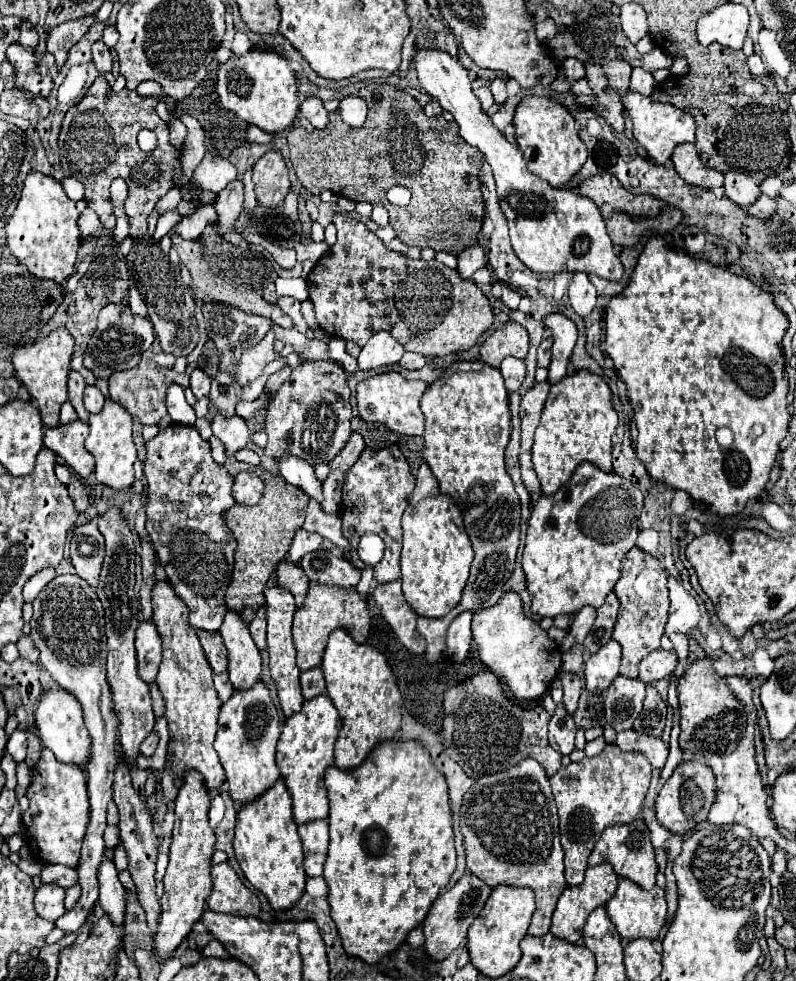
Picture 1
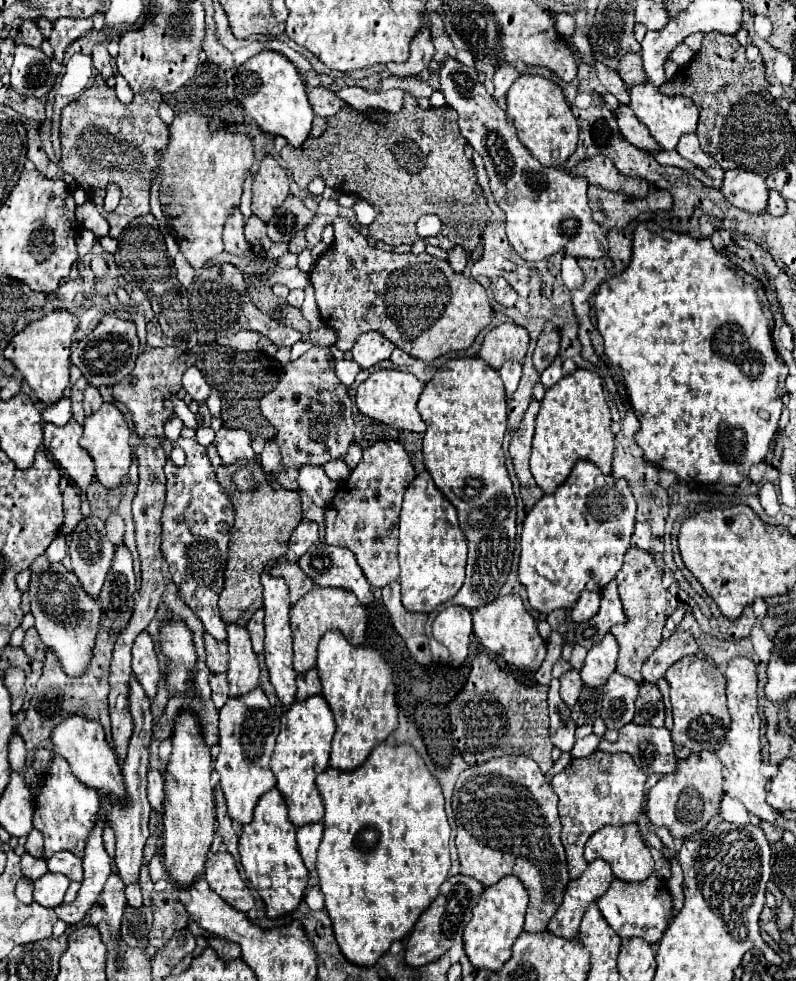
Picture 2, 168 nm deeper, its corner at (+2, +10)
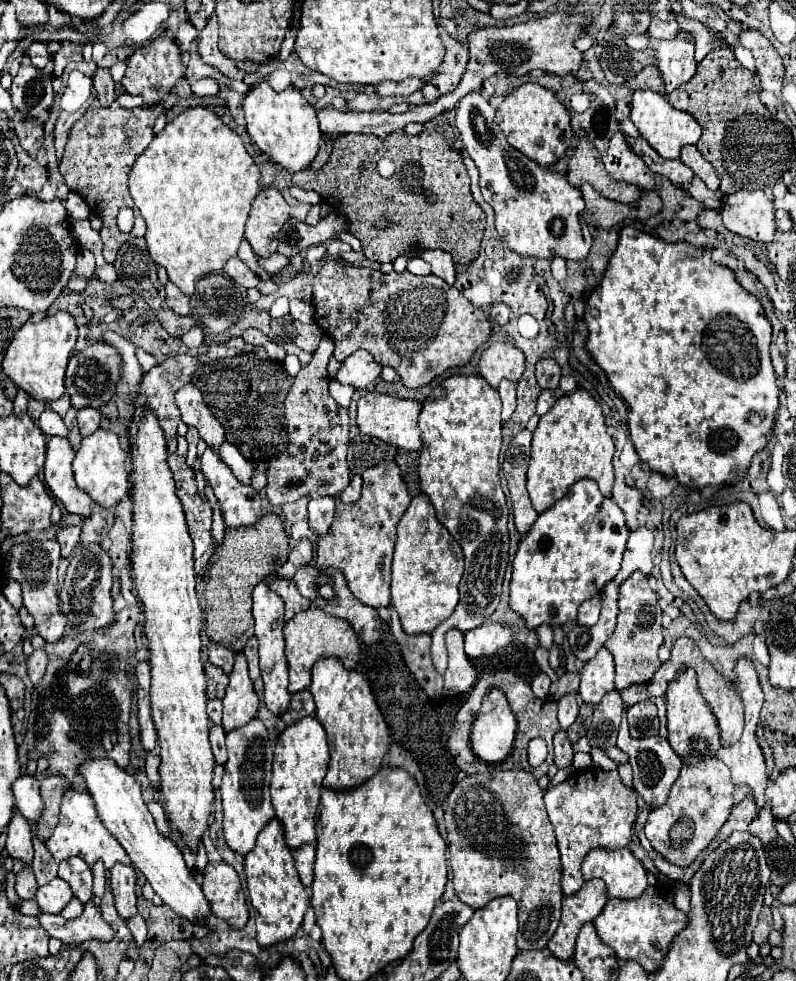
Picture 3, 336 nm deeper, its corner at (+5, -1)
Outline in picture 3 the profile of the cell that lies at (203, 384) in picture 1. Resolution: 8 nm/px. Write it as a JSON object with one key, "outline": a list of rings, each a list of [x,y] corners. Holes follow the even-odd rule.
{"outline":[[[187,383],[185,387],[181,387],[175,395],[177,407],[181,409],[181,421],[185,425],[193,425],[199,431],[199,437],[207,443],[209,449],[217,451],[219,455],[219,447],[227,441],[225,439],[225,427],[215,419],[215,415],[209,411],[207,403],[203,401],[201,391]]]}

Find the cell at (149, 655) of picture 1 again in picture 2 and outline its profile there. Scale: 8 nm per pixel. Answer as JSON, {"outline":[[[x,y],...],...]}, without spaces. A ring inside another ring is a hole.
{"outline":[[[140,632],[140,636],[134,642],[132,648],[132,670],[136,678],[140,680],[142,688],[146,690],[148,698],[152,700],[156,696],[156,686],[160,682],[160,666],[154,650],[154,640],[148,632]]]}

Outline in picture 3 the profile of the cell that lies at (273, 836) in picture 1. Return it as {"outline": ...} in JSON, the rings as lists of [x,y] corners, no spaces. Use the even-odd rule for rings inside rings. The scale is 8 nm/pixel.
{"outline":[[[273,819],[257,837],[255,847],[245,857],[245,875],[249,887],[249,899],[255,907],[257,921],[257,943],[261,949],[279,941],[291,939],[303,923],[305,911],[309,909],[309,895],[299,881],[291,849],[285,845],[283,825]]]}

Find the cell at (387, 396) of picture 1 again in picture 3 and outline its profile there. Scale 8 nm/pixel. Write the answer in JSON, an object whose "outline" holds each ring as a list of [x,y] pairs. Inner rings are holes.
{"outline":[[[365,393],[357,405],[357,427],[361,435],[377,437],[391,447],[405,449],[405,451],[419,451],[421,449],[421,431],[417,427],[421,405],[411,399],[397,399],[385,393]]]}

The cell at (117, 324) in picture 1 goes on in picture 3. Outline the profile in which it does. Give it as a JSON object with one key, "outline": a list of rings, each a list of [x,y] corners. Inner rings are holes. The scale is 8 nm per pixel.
{"outline":[[[105,341],[93,343],[91,347],[75,353],[69,359],[67,375],[65,375],[65,389],[71,397],[71,407],[83,409],[83,407],[101,407],[113,397],[113,389],[119,381],[119,367],[121,367],[121,357],[117,355],[115,347],[111,347]]]}

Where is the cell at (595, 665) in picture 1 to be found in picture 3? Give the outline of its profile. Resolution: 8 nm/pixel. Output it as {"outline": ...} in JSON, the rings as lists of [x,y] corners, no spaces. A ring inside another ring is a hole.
{"outline":[[[601,647],[593,659],[589,659],[581,669],[581,685],[579,695],[585,703],[597,705],[601,697],[615,689],[615,667],[613,667],[613,655]]]}

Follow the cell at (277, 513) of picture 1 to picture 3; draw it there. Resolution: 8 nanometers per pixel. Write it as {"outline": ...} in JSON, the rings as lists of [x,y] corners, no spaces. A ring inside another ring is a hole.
{"outline":[[[269,513],[257,521],[253,527],[239,527],[227,529],[223,543],[215,549],[211,563],[209,563],[209,579],[203,587],[203,609],[205,609],[205,633],[213,643],[223,643],[231,651],[243,651],[247,639],[253,635],[253,617],[251,617],[251,593],[253,587],[263,581],[267,575],[275,573],[289,555],[289,537],[285,531],[285,523],[281,517]]]}

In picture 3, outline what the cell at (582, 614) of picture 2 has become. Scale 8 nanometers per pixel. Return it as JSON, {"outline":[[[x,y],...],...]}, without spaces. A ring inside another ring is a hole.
{"outline":[[[595,595],[591,599],[587,599],[581,607],[579,607],[579,617],[577,623],[579,625],[595,625],[599,621],[599,613],[601,613],[601,595]]]}

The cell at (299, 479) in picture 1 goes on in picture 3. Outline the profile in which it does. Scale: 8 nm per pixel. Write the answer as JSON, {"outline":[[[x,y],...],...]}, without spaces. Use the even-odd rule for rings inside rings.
{"outline":[[[333,497],[309,499],[309,529],[319,537],[327,535],[333,523],[333,511],[335,511]]]}

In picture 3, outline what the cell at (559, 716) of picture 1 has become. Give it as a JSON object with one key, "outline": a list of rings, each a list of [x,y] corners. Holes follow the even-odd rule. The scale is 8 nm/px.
{"outline":[[[559,731],[553,739],[553,745],[555,745],[555,765],[559,769],[569,767],[573,761],[573,749],[571,749],[571,741],[567,739],[567,733]]]}

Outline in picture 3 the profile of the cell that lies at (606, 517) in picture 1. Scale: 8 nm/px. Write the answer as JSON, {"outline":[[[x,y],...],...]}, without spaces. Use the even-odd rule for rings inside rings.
{"outline":[[[579,479],[563,499],[559,499],[553,507],[537,517],[529,533],[519,543],[511,577],[511,609],[525,619],[525,625],[529,629],[537,629],[543,623],[551,627],[563,627],[565,623],[575,621],[579,605],[589,597],[601,593],[603,587],[619,573],[627,537],[629,529],[625,525],[625,515],[615,505],[615,501],[601,495],[593,479]]]}

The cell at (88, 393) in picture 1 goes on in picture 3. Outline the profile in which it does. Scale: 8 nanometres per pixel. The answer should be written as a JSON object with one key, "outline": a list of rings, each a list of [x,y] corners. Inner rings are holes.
{"outline":[[[85,407],[85,409],[79,409],[79,413],[77,413],[77,425],[79,425],[79,433],[83,437],[95,433],[99,429],[99,421],[101,421],[99,409]]]}

